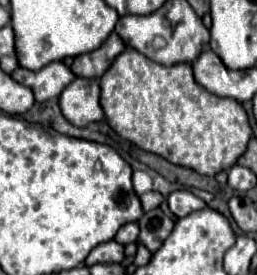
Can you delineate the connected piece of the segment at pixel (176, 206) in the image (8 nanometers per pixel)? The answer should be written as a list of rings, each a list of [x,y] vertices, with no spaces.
[[[175,190],[175,192],[169,194],[167,200],[169,200],[169,210],[177,218],[183,218],[183,216],[195,212],[195,210],[203,210],[207,206],[199,196],[195,196],[189,190]]]

